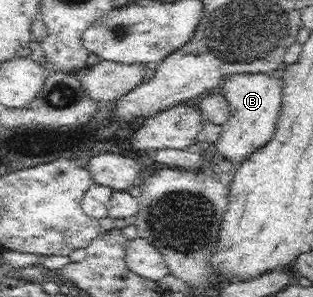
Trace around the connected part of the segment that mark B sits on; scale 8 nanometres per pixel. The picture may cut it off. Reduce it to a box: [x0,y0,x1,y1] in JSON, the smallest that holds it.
[217,74,283,164]

